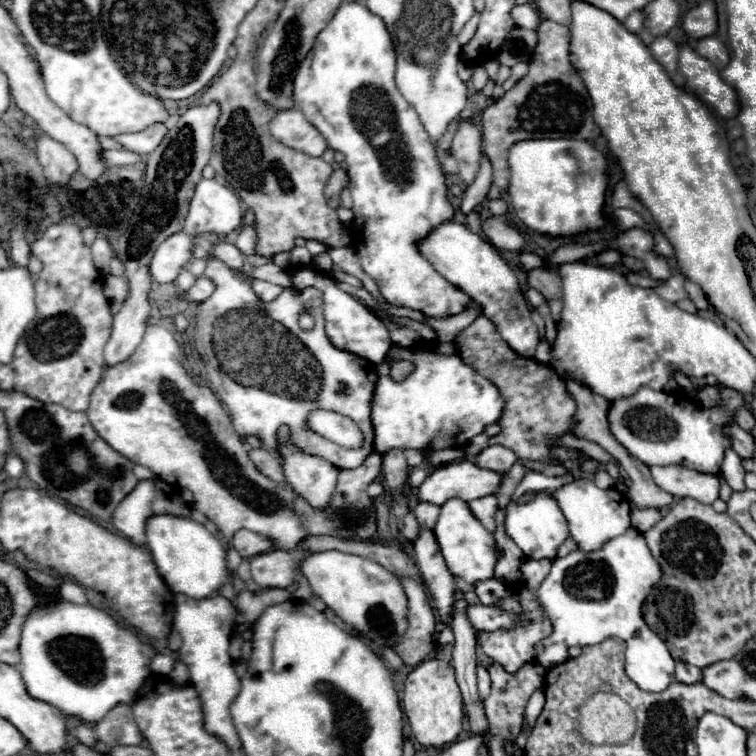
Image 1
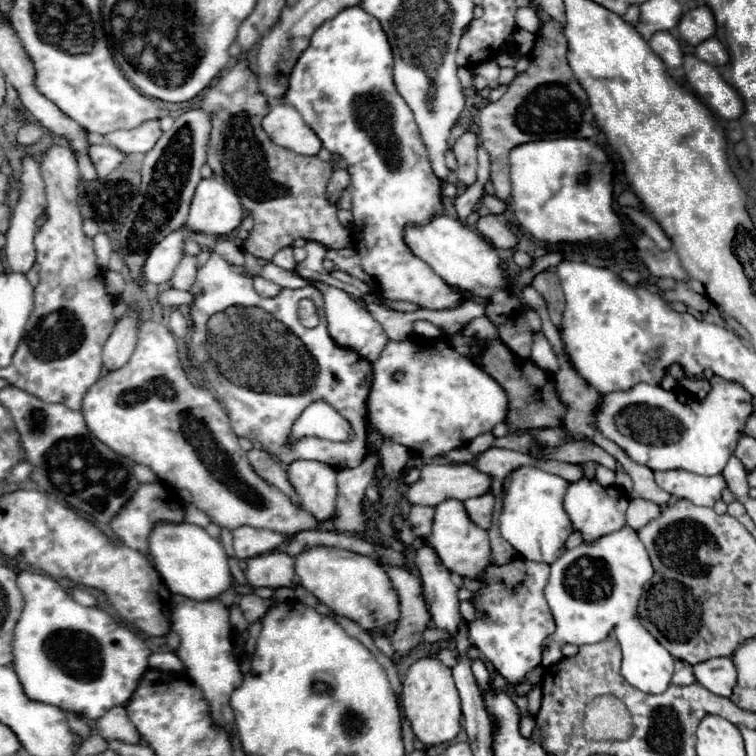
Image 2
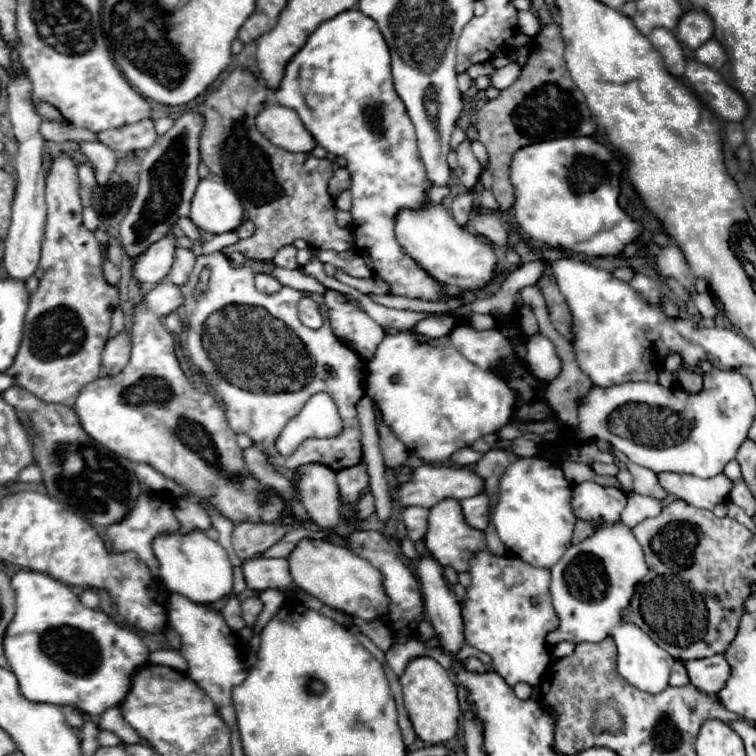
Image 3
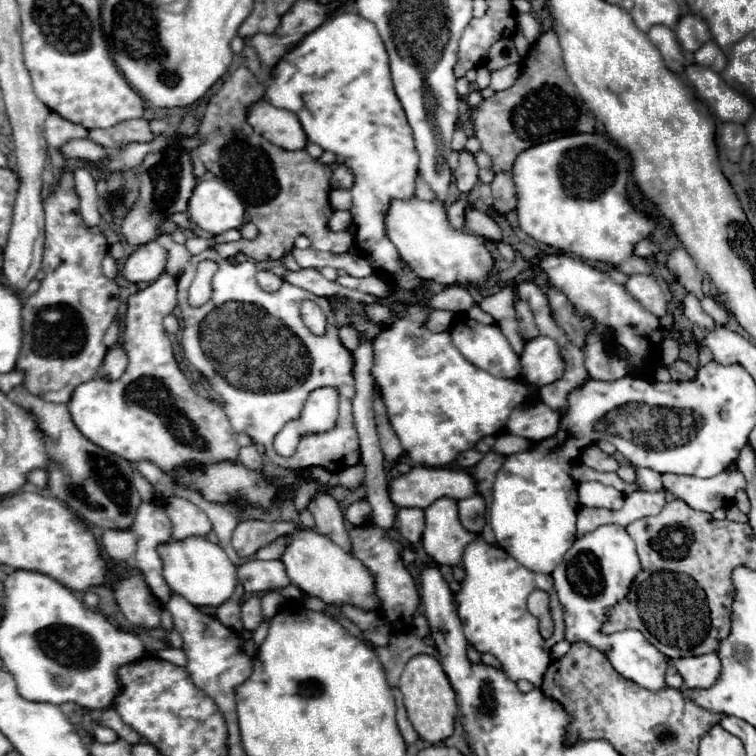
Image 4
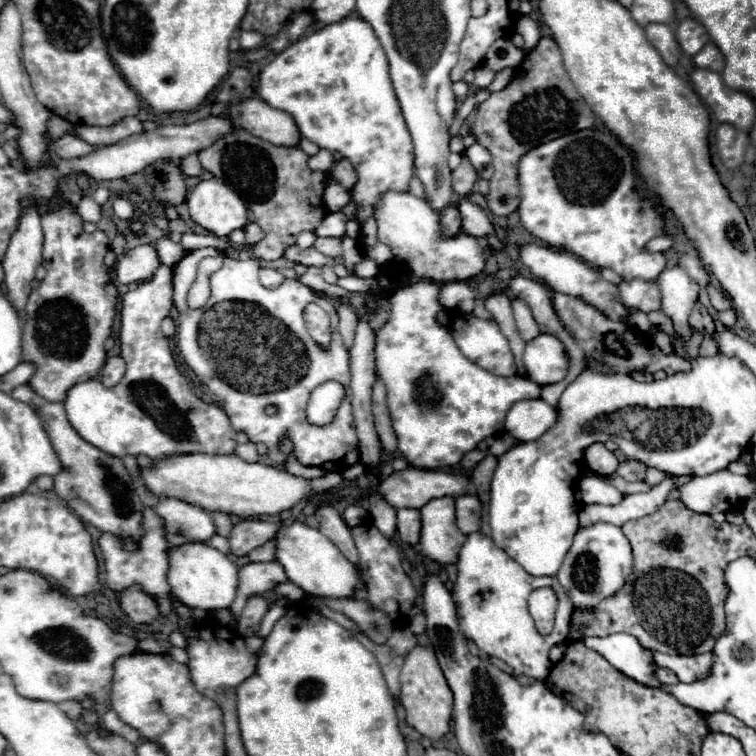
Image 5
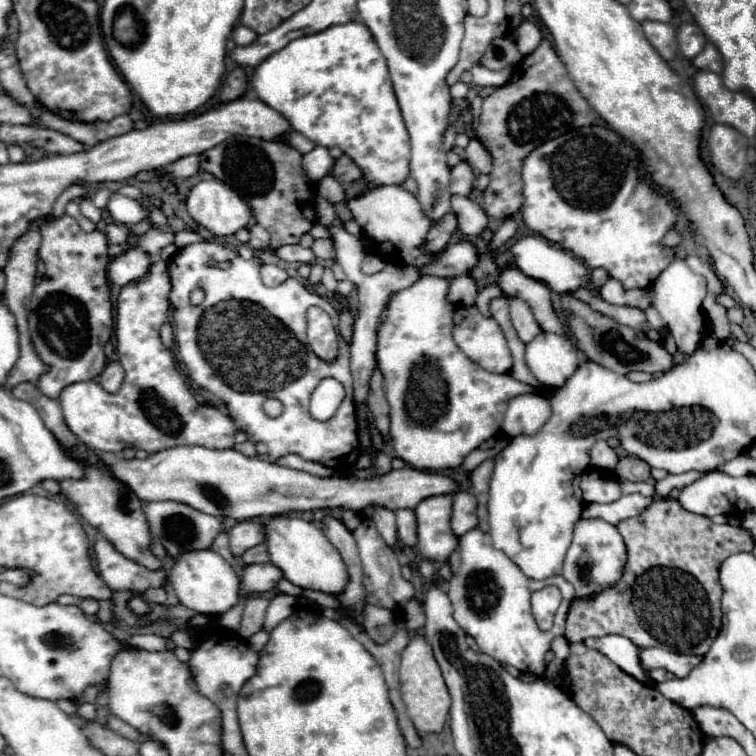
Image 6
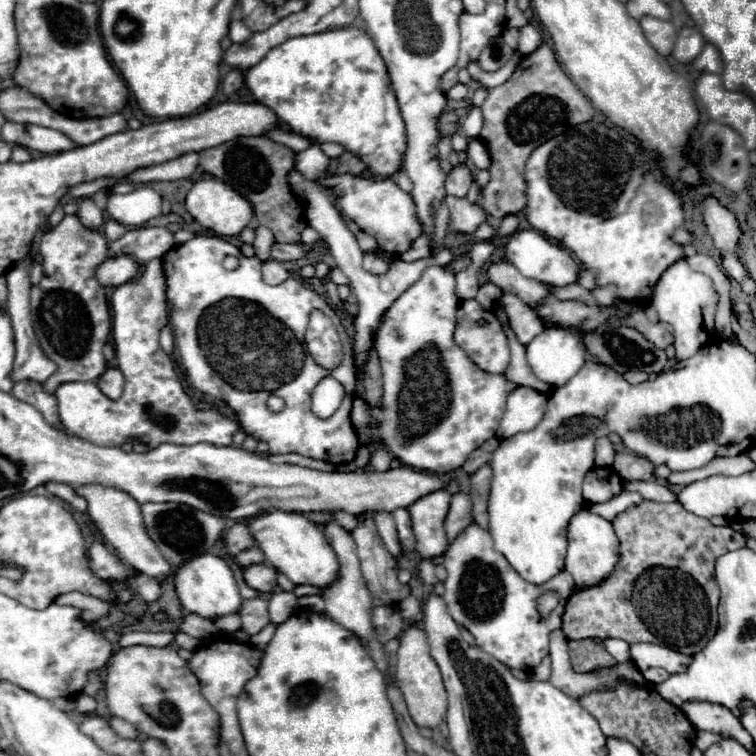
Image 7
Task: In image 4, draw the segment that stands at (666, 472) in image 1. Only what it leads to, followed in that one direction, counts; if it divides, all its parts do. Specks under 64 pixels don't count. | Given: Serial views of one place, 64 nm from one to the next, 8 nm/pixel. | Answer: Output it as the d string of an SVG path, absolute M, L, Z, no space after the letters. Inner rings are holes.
M720 472L712 478L680 476L680 474L662 474L664 490L684 500L694 510L714 512L716 508L732 506L734 494L740 488L746 488L744 476L740 472Z

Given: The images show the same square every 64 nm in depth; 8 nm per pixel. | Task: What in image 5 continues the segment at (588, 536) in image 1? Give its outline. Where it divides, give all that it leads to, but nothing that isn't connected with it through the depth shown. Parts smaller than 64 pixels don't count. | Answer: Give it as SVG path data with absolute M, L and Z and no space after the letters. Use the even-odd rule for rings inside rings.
M584 476L580 480L580 492L582 492L582 502L584 504L606 504L614 506L622 502L622 494L604 482L600 476Z

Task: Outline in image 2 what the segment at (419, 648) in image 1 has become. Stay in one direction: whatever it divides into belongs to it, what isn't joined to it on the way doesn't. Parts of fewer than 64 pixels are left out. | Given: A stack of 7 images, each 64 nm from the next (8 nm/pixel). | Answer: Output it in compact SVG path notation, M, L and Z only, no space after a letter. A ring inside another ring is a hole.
M384 566L398 596L400 596L400 626L392 636L392 646L398 654L410 654L424 642L422 634L430 624L430 612L422 594L422 582L402 566Z

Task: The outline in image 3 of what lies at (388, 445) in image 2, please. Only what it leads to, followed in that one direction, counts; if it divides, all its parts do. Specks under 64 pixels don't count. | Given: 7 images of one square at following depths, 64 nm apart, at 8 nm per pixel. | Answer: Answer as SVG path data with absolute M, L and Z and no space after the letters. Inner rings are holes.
M376 410L376 422L378 422L378 434L380 434L380 450L384 456L384 464L388 468L398 468L408 460L408 448L392 434L388 426L382 424L380 412Z

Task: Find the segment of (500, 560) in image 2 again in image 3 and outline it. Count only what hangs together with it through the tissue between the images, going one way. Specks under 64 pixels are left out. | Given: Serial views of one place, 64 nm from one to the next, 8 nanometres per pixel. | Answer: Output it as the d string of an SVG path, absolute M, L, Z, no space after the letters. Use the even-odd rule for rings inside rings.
M492 524L486 528L486 536L488 536L488 550L492 554L500 554L500 556L508 554L508 548L500 542L500 538L498 538L498 534L496 534L496 530L494 530Z

